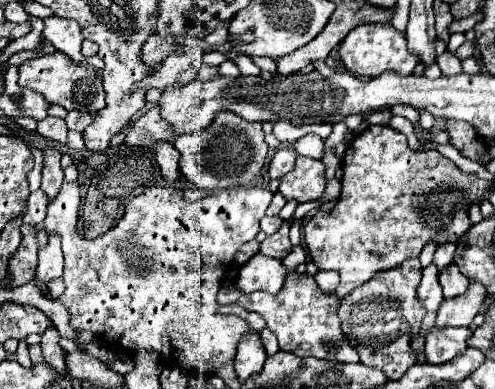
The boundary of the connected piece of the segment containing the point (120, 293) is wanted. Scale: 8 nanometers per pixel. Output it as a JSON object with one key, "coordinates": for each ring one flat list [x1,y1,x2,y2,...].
{"coordinates":[[64,181,60,193,48,203,44,227,62,237,62,279,66,283,66,291,60,301,72,315,72,327,76,331,92,331,108,345,122,347,126,351,138,353,142,349,154,349,162,353,168,363,188,373,202,373,206,369,216,371,220,365,234,359,240,337,252,331,240,317,216,313,216,295,220,289,216,279,220,279,226,267,232,265,238,247,258,235,260,219,266,215,270,201,272,193,260,187,222,189,196,203,186,201,180,189,152,187,126,205,126,213,116,227,98,239,88,241,76,233,81,203,80,185,76,181]]}

